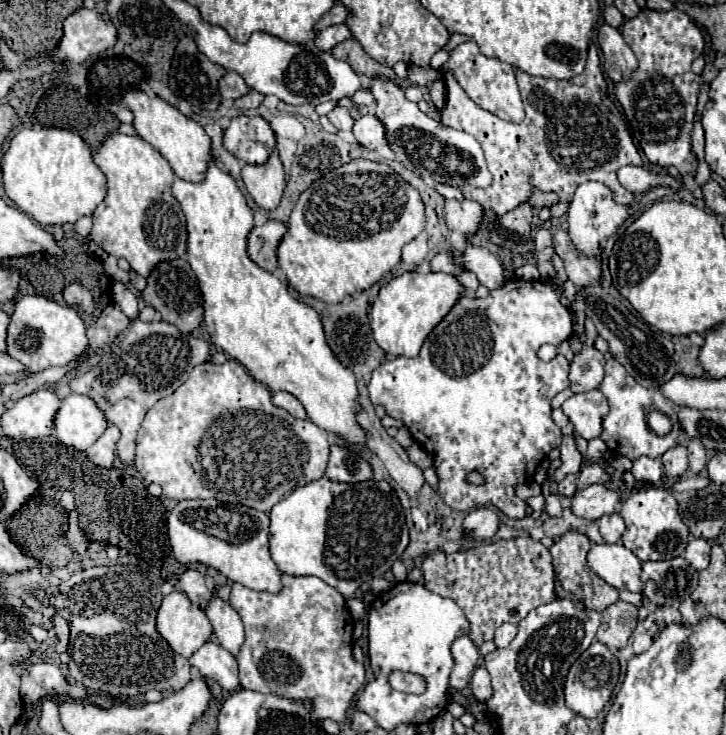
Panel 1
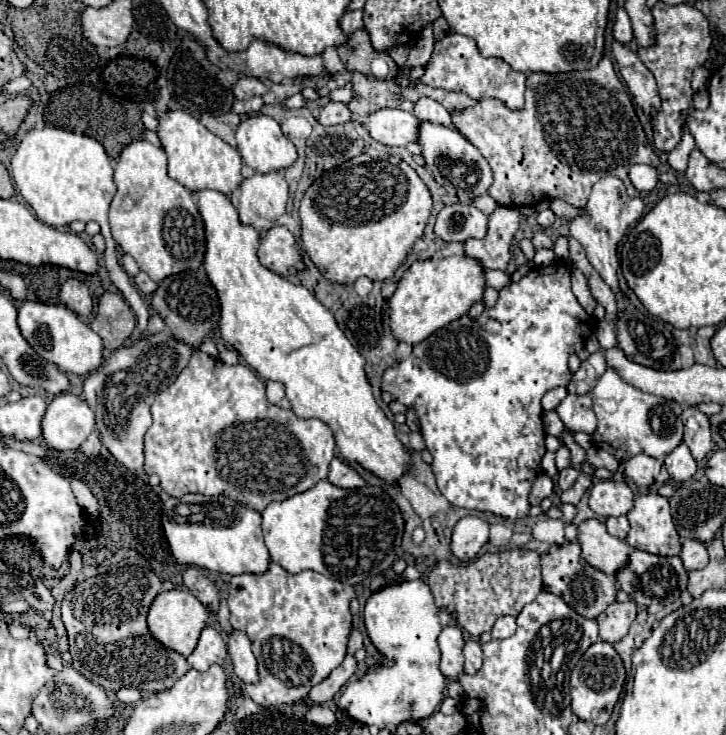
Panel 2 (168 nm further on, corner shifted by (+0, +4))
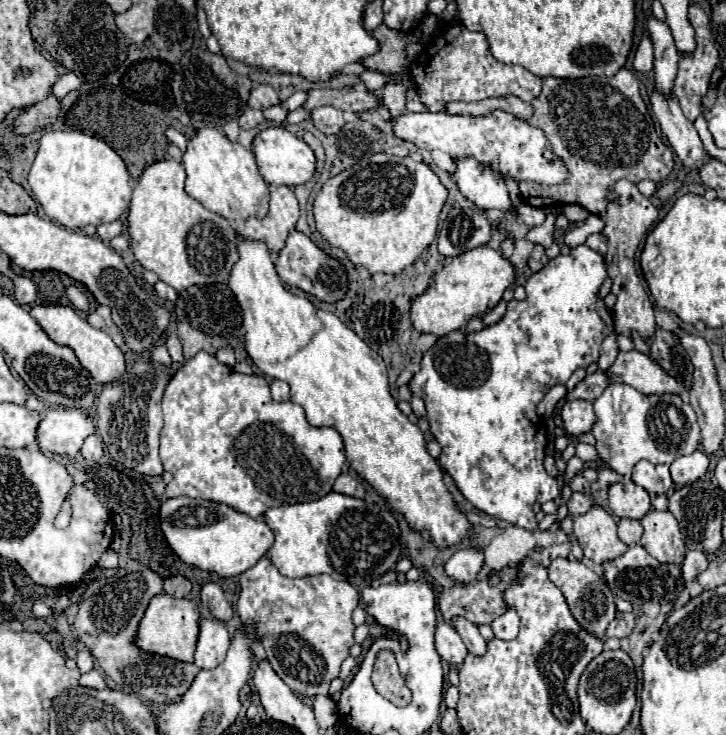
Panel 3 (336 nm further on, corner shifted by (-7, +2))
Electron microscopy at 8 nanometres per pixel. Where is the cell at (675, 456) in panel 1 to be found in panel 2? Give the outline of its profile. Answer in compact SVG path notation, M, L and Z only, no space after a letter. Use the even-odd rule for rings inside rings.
M685 443L677 445L677 449L673 449L665 457L665 467L667 467L669 475L673 477L673 481L677 481L677 483L691 479L697 471L697 463L695 463L695 459Z

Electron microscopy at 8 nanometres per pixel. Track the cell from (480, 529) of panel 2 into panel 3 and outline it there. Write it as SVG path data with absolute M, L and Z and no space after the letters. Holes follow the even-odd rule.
M476 549L456 551L444 565L444 573L456 583L474 583L484 565L484 553Z

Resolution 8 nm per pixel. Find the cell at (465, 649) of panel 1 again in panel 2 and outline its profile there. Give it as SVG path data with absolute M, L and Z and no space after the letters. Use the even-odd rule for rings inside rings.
M451 625L441 631L441 635L439 635L439 647L441 647L439 669L451 681L457 681L457 677L463 673L463 645L465 645L465 637L459 627Z

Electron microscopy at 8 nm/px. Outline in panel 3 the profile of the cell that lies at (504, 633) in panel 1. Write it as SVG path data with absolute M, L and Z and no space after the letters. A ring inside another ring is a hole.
M508 609L506 613L502 613L500 617L496 617L492 621L492 631L498 639L514 639L518 635L518 627L520 627L520 617L516 615L516 611Z

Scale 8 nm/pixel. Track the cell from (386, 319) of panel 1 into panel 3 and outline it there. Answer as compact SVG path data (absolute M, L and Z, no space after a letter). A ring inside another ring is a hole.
M486 245L466 251L446 261L436 273L436 283L412 301L412 323L420 333L434 333L438 337L458 331L472 317L484 317L486 311L496 307L512 281L514 267L500 251Z

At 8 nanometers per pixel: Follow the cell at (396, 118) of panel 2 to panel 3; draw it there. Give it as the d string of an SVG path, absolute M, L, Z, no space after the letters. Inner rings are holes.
M496 109L486 115L450 115L450 113L404 113L394 121L394 135L412 141L420 149L440 149L444 153L450 153L452 159L468 159L474 157L478 163L486 165L494 173L500 173L502 177L512 177L514 181L534 181L542 185L558 185L564 183L568 177L568 169L562 163L560 157L552 153L552 145L546 139L544 131L526 123L524 119L514 117L508 111Z

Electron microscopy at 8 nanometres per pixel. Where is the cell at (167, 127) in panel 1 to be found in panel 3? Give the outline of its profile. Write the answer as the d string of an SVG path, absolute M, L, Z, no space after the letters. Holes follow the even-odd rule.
M210 127L198 129L184 153L184 169L188 173L186 193L220 217L246 221L250 217L264 219L268 215L270 185L262 179L254 153L240 143L232 143L224 133Z

